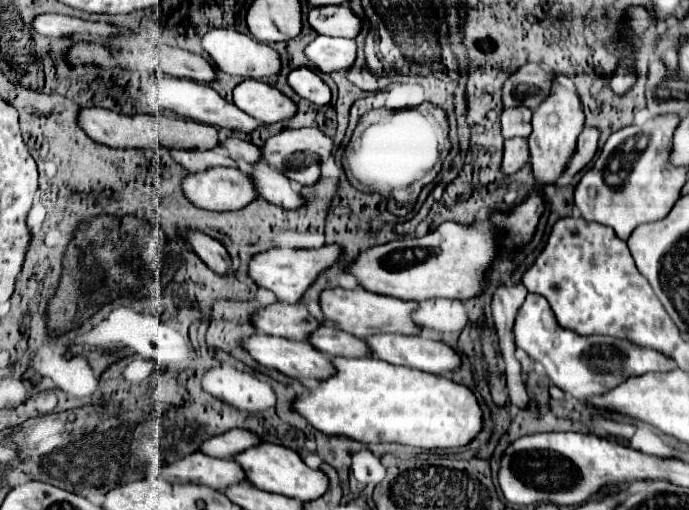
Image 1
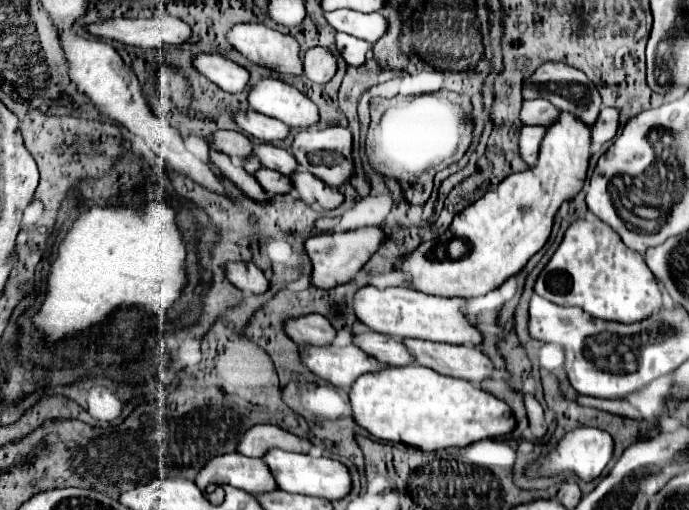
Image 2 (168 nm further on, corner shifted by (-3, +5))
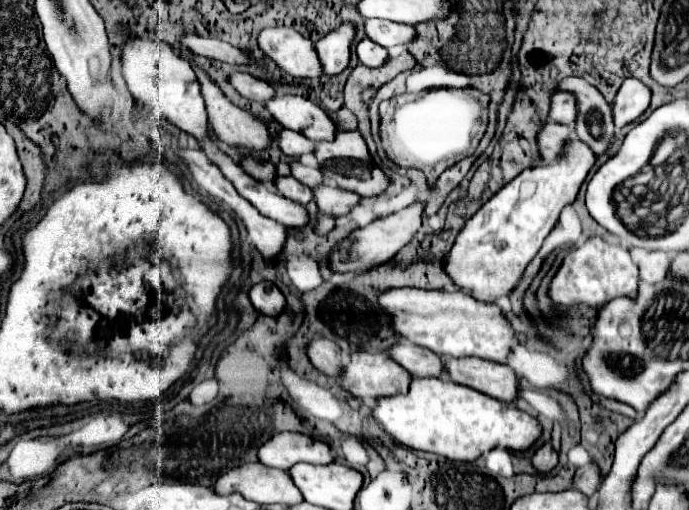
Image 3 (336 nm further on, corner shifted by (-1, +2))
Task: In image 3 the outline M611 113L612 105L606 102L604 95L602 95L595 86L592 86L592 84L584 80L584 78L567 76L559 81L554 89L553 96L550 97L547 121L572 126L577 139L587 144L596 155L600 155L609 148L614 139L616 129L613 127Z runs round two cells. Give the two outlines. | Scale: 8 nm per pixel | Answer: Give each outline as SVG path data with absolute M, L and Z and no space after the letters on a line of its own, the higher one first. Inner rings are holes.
M567 76L559 81L555 93L569 93L576 101L574 131L577 139L587 144L596 155L605 152L614 139L612 105L584 78Z
M553 93L549 101L547 121L574 127L577 114L576 101L569 93Z

